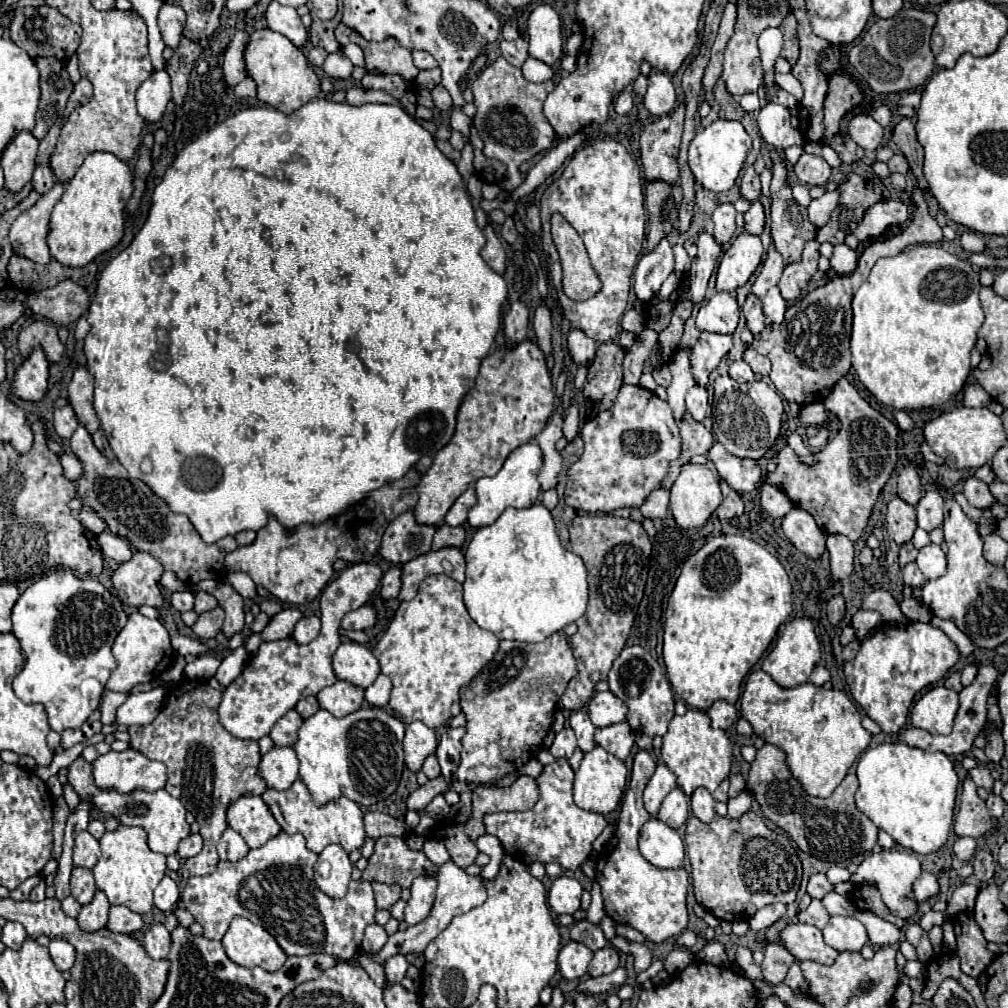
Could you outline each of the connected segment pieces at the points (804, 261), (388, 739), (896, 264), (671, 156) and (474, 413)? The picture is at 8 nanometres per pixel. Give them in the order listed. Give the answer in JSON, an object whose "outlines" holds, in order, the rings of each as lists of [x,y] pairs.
{"outlines":[[[[809,240],[805,244],[801,260],[785,266],[783,276],[779,280],[779,290],[787,302],[793,302],[803,294],[807,282],[817,272],[817,258],[819,258],[819,242]]],[[[369,706],[343,718],[335,718],[327,710],[319,710],[313,716],[309,716],[299,728],[299,740],[295,742],[293,748],[301,762],[299,776],[309,788],[313,802],[323,806],[329,800],[347,796],[357,804],[371,806],[391,796],[405,768],[403,734],[405,724],[385,708]]],[[[913,246],[893,258],[879,258],[853,296],[851,366],[861,384],[885,406],[921,410],[945,404],[961,392],[969,374],[969,356],[985,316],[979,306],[979,272],[937,246]]],[[[679,104],[673,112],[651,122],[639,138],[641,162],[647,180],[665,180],[675,184],[679,180],[679,144],[683,132],[685,104]]],[[[523,340],[513,348],[501,346],[483,358],[475,386],[459,406],[453,438],[435,454],[431,468],[421,478],[415,518],[421,524],[439,526],[469,484],[483,476],[495,476],[517,446],[533,440],[545,428],[553,402],[555,394],[547,358],[535,340]]]]}

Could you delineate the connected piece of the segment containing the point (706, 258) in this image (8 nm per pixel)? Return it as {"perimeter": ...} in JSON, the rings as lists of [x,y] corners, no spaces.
{"perimeter":[[[707,232],[699,234],[697,248],[699,248],[699,252],[697,252],[697,256],[693,260],[691,270],[689,270],[691,286],[689,286],[689,292],[685,294],[685,298],[689,298],[693,304],[703,302],[709,276],[715,270],[717,260],[721,256],[721,244],[711,234],[707,234]]]}

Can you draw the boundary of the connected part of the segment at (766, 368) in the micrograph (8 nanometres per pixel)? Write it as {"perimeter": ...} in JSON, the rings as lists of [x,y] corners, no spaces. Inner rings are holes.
{"perimeter":[[[749,346],[743,354],[743,360],[753,368],[757,376],[767,376],[771,372],[771,362],[767,356],[761,356],[753,346]]]}

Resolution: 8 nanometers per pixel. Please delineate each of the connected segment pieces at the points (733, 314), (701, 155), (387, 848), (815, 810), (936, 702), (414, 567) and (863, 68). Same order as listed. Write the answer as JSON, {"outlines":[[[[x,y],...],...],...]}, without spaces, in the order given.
{"outlines":[[[[717,292],[697,312],[697,330],[709,330],[717,334],[733,334],[739,322],[739,306],[735,296]]],[[[717,120],[709,126],[705,126],[703,130],[699,130],[695,134],[695,138],[689,144],[689,168],[695,176],[695,180],[711,190],[711,192],[727,192],[737,176],[739,170],[749,154],[751,148],[751,136],[745,132],[745,128],[739,122],[733,120]]],[[[381,836],[375,840],[369,866],[363,870],[363,880],[409,888],[419,872],[437,872],[437,866],[433,866],[423,852],[411,850],[403,838]]],[[[765,744],[761,750],[757,750],[757,758],[751,764],[747,778],[747,790],[751,790],[755,800],[761,804],[765,818],[781,826],[803,852],[829,864],[855,858],[869,852],[877,844],[877,826],[855,806],[857,788],[857,774],[849,772],[829,798],[809,796],[803,792],[801,782],[791,774],[787,754],[775,744]]],[[[937,686],[927,690],[911,710],[911,724],[931,734],[949,734],[953,718],[959,708],[959,696],[955,690]]],[[[459,548],[431,550],[403,564],[403,586],[399,600],[411,600],[419,592],[419,584],[431,574],[447,574],[457,582],[465,582],[465,556]]],[[[903,8],[893,18],[877,18],[863,38],[851,48],[849,62],[879,94],[913,90],[925,84],[935,68],[935,58],[929,48],[929,36],[935,20],[937,16],[933,12],[921,8]]]]}

